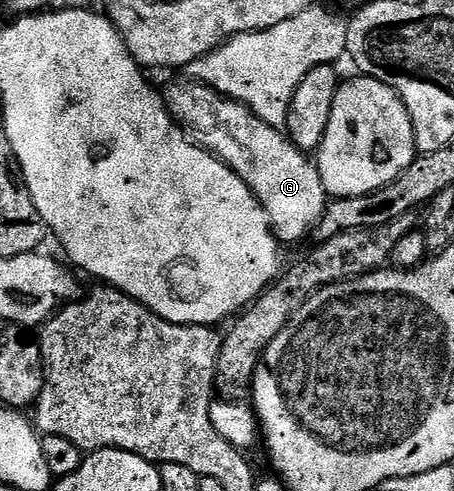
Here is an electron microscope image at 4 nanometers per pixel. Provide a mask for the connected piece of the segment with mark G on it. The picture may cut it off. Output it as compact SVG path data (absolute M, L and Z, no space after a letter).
M183 79L163 94L173 121L191 140L214 154L250 187L266 211L277 241L300 241L322 219L330 200L320 178L317 162L288 140L281 130L268 125L242 103L230 100L199 81Z

